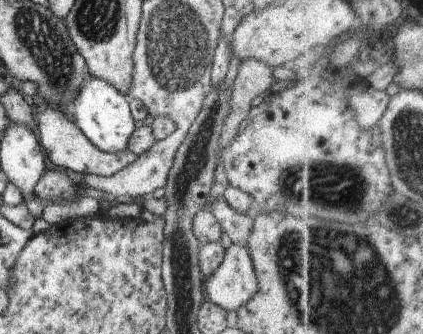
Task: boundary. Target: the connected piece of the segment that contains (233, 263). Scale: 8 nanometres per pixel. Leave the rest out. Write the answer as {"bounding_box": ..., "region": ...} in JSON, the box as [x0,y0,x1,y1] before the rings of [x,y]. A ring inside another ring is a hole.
{"bounding_box":[202,244,257,312],"region":[[[241,244],[224,250],[217,271],[203,279],[202,291],[204,299],[226,312],[236,312],[255,295],[257,279],[250,255]]]}

